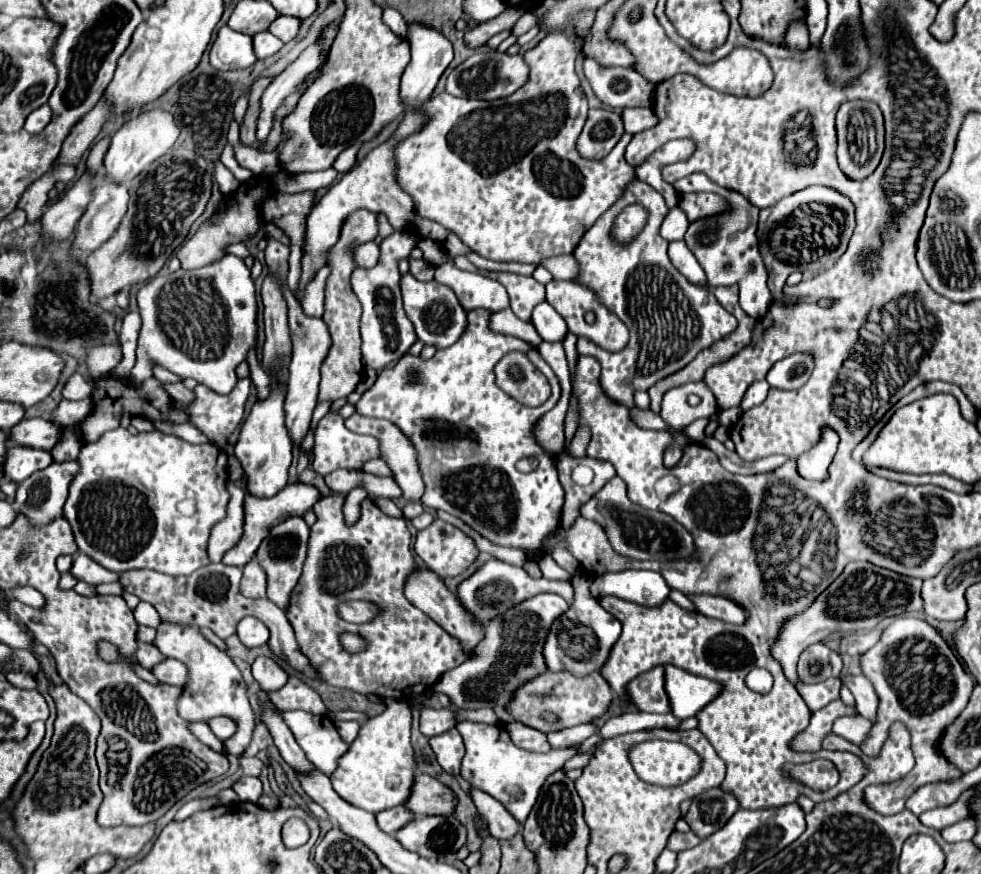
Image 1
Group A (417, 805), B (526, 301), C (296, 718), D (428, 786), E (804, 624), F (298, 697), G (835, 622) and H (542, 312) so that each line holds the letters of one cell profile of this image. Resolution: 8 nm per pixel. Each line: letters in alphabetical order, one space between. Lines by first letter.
A D
B
C
E G
F
H

